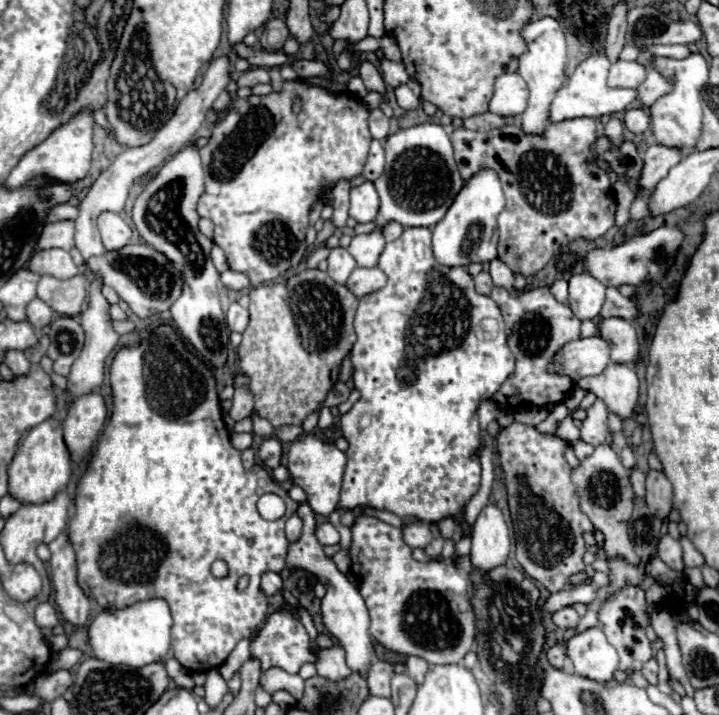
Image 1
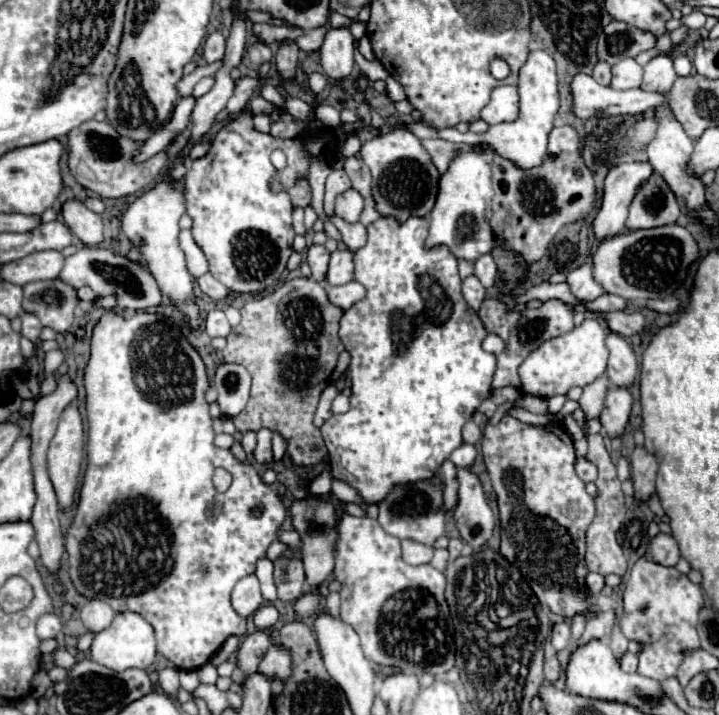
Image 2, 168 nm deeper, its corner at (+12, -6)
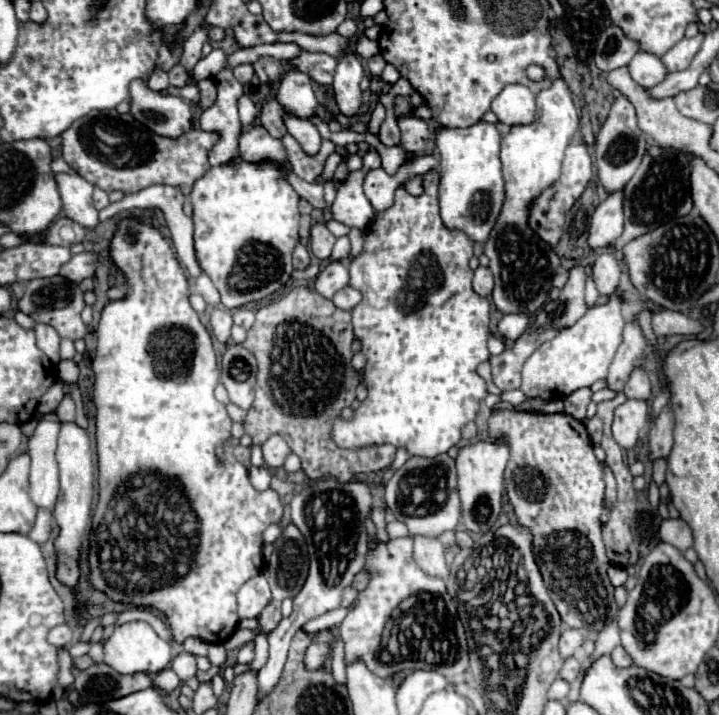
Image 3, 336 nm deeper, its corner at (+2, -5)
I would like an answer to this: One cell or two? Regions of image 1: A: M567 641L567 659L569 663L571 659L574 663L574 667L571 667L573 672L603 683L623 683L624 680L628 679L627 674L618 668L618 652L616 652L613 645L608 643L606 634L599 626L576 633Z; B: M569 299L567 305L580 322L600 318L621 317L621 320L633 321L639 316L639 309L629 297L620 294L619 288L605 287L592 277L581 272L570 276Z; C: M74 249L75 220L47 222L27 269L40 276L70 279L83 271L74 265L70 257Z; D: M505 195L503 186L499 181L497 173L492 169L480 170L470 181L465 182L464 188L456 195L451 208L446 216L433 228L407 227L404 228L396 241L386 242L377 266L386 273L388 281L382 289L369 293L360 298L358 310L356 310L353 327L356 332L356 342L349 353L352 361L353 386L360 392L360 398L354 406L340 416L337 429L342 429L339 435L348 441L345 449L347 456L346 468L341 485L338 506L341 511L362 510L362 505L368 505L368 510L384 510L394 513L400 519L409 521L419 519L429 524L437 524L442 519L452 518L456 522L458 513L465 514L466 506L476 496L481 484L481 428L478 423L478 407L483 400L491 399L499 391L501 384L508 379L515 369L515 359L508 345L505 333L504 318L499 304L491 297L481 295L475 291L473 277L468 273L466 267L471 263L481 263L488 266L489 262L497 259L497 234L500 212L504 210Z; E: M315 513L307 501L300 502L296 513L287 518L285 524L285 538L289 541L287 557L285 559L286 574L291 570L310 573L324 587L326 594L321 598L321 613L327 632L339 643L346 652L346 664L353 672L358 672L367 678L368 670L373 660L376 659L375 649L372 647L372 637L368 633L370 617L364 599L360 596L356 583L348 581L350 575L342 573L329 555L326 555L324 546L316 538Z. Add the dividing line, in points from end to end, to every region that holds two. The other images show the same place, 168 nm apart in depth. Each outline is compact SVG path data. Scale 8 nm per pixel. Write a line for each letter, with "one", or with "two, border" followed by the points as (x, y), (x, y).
A: one
B: two, border (606, 288), (603, 304), (599, 312), (600, 317)
C: two, border (37, 250), (59, 247), (71, 252)
D: two, border (431, 228), (430, 242), (434, 258), (441, 264), (463, 266), (465, 268)
E: two, border (296, 512), (302, 521), (300, 534), (293, 541), (289, 542)

